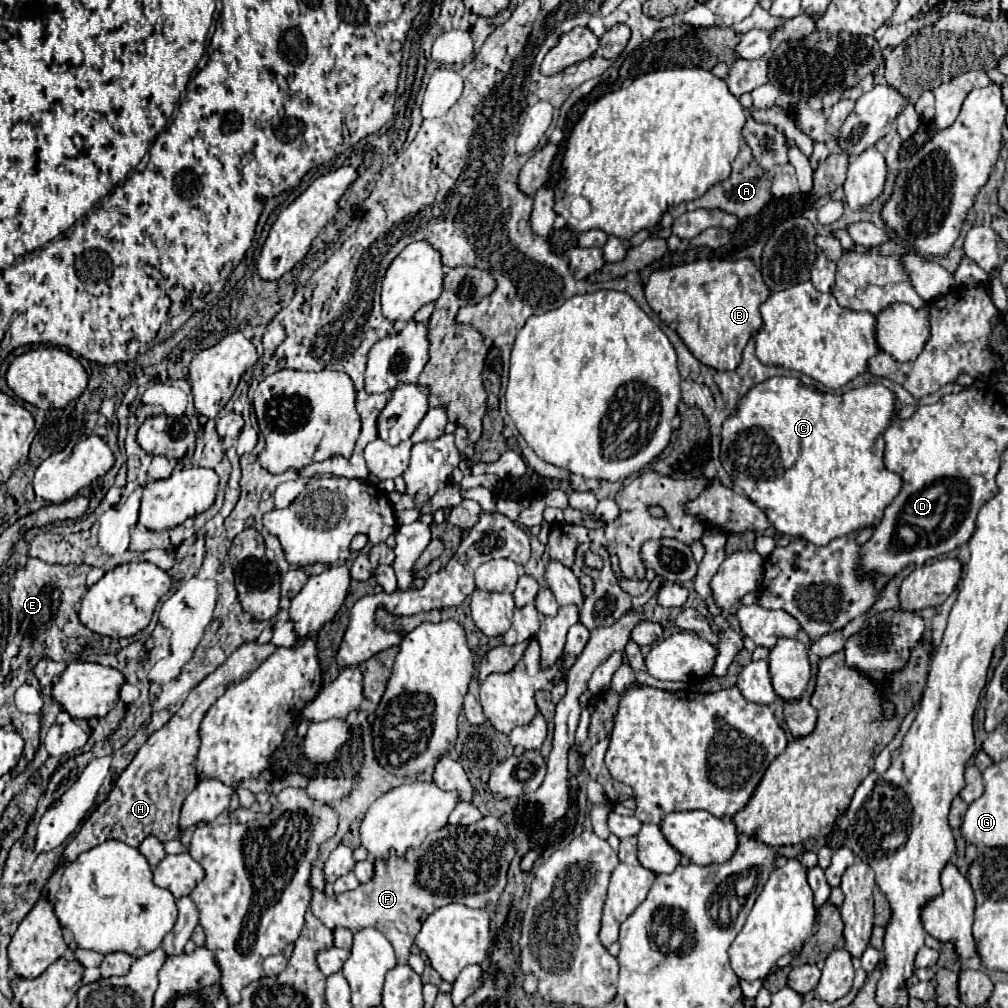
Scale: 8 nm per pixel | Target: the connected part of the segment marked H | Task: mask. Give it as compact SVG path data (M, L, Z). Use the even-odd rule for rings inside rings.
M248 641L246 645L240 645L214 673L210 673L200 685L190 691L178 713L162 729L152 733L148 741L140 747L132 763L118 777L108 799L100 803L96 811L82 823L74 839L64 849L64 863L74 861L80 853L108 839L118 839L130 847L138 847L146 835L156 835L162 843L180 837L178 815L184 799L194 791L198 783L194 763L200 747L198 729L204 713L220 695L224 695L228 685L246 679L274 651L274 643L262 645L258 641Z

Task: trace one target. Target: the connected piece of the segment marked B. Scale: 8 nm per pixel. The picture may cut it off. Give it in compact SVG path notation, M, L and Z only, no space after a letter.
M750 257L738 261L698 259L670 269L658 269L650 275L644 291L648 305L654 313L658 313L660 321L670 325L680 335L684 345L694 353L698 361L718 371L734 371L742 363L742 351L746 343L762 329L760 305L770 297L770 289L762 281L762 271Z

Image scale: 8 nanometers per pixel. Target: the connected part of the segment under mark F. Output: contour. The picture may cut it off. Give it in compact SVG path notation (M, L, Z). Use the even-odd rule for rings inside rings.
M488 815L466 829L464 825L446 825L444 829L430 833L424 845L406 851L402 857L390 853L386 859L376 859L372 881L358 885L354 891L334 897L314 891L310 911L328 929L346 927L358 931L364 927L376 927L392 943L398 965L406 965L422 921L426 921L426 917L436 909L450 903L462 903L474 909L480 907L488 913L496 909L514 855L516 845L508 835L502 817Z

